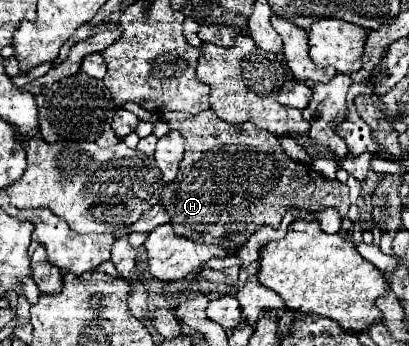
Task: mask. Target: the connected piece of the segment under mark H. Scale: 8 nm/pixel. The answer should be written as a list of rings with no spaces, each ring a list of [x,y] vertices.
[[[205,110],[195,116],[171,112],[171,114],[163,114],[162,117],[171,130],[179,130],[185,138],[185,158],[181,160],[177,180],[163,188],[161,200],[159,200],[171,212],[171,224],[177,234],[183,234],[183,236],[189,236],[195,240],[203,240],[203,242],[213,242],[213,244],[221,236],[233,234],[233,238],[237,240],[237,248],[239,248],[263,224],[277,228],[283,214],[289,208],[305,208],[311,212],[323,212],[325,208],[333,206],[339,210],[341,218],[347,216],[349,188],[337,180],[331,182],[331,180],[323,178],[319,172],[315,172],[307,164],[291,160],[285,154],[285,150],[281,148],[275,134],[271,134],[267,130],[259,130],[251,122],[227,124],[225,120],[219,120],[213,110]]]

